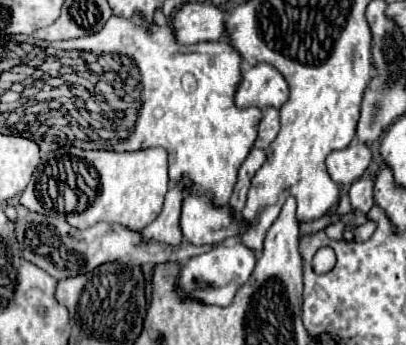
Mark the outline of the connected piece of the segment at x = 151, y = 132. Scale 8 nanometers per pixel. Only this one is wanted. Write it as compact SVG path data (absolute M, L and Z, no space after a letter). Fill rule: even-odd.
M111 16L109 20L107 20L107 24L103 26L103 30L101 32L97 32L97 34L91 34L91 36L85 36L85 38L77 38L77 40L65 40L65 50L85 50L85 52L95 52L95 54L125 54L125 56L131 56L133 60L135 60L135 64L137 64L137 68L139 68L139 72L141 72L141 112L137 112L137 120L135 120L135 126L133 126L133 132L129 132L129 136L125 138L125 140L121 140L121 126L117 126L117 124L111 124L111 120L71 120L71 114L69 112L51 112L51 120L57 120L57 118L67 118L67 132L63 134L63 136L51 136L51 132L45 136L45 134L31 134L31 138L41 146L41 150L43 152L49 152L49 150L57 150L59 146L63 146L63 138L69 142L69 144L75 144L77 148L83 148L83 150L99 150L99 148L105 148L105 150L109 150L109 146L113 148L113 150L117 150L117 152L129 152L129 150L141 150L141 148L151 148L151 146L163 146L167 152L169 152L169 178L171 178L171 182L177 182L179 180L179 176L181 174L189 174L189 178L191 178L191 182L193 182L193 186L191 186L191 194L205 194L205 196L209 196L215 204L219 204L219 206L223 206L223 204L227 204L229 202L229 198L231 198L231 192L233 192L233 184L235 184L235 180L237 180L237 173L239 170L239 166L245 162L245 158L247 158L247 154L251 152L251 148L253 148L253 142L255 142L255 138L257 138L257 126L259 126L259 120L261 120L261 110L259 108L251 108L251 110L241 110L241 108L237 108L235 106L235 92L237 92L237 88L239 88L239 84L241 84L241 76L243 76L243 72L241 72L241 66L243 66L243 58L241 58L241 54L233 48L233 44L229 44L229 42L225 42L225 40L221 40L221 42L201 42L201 44L193 44L193 46L181 46L181 44L177 44L177 40L175 40L175 36L173 36L173 28L171 26L151 26L151 28L147 28L147 24L139 18L139 16L133 16L133 18L119 18L119 16Z

